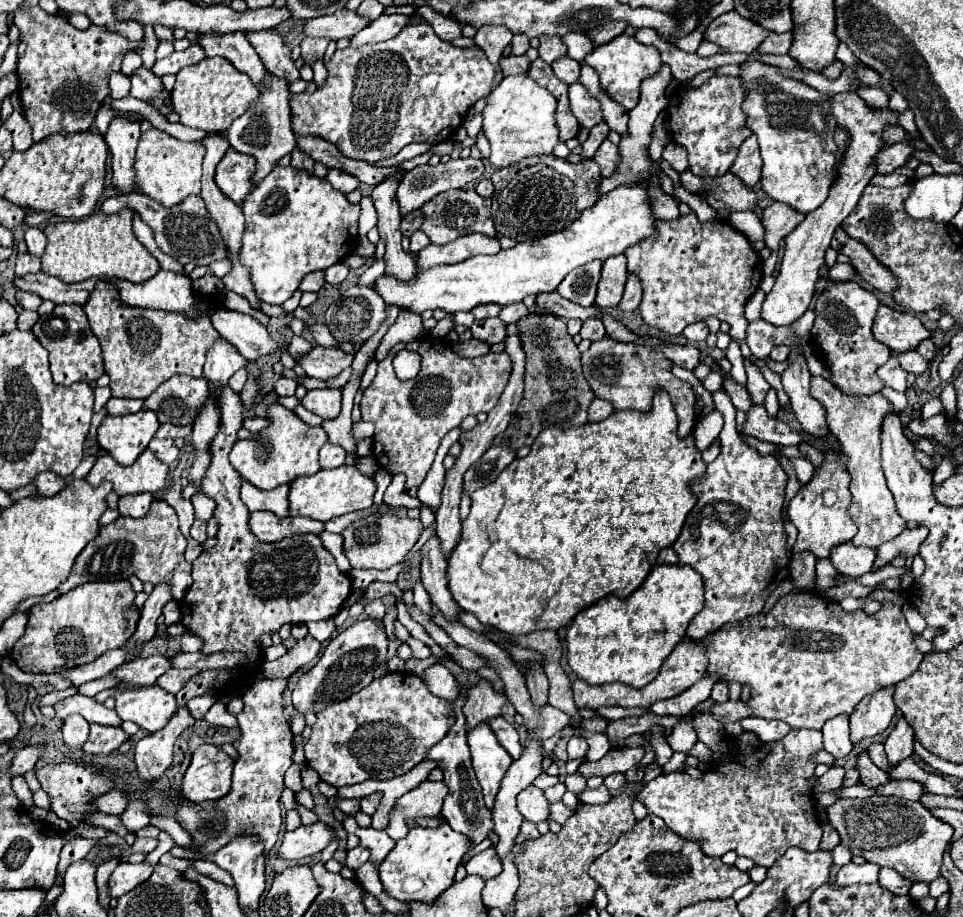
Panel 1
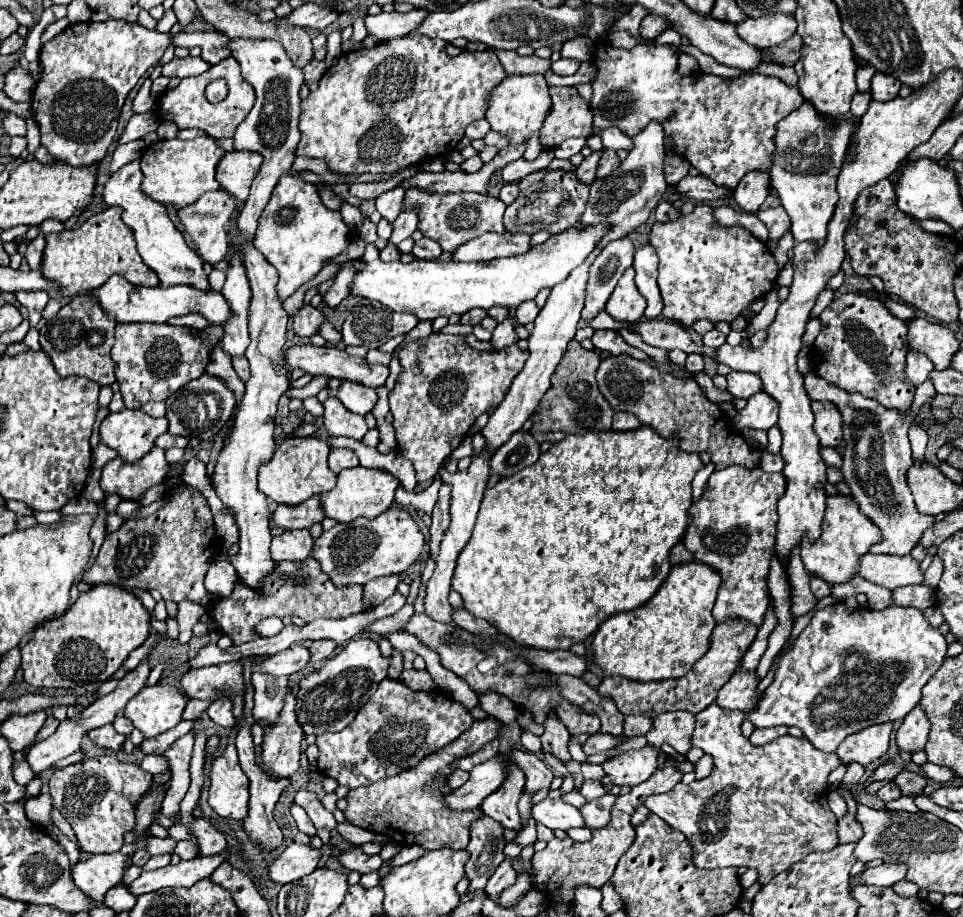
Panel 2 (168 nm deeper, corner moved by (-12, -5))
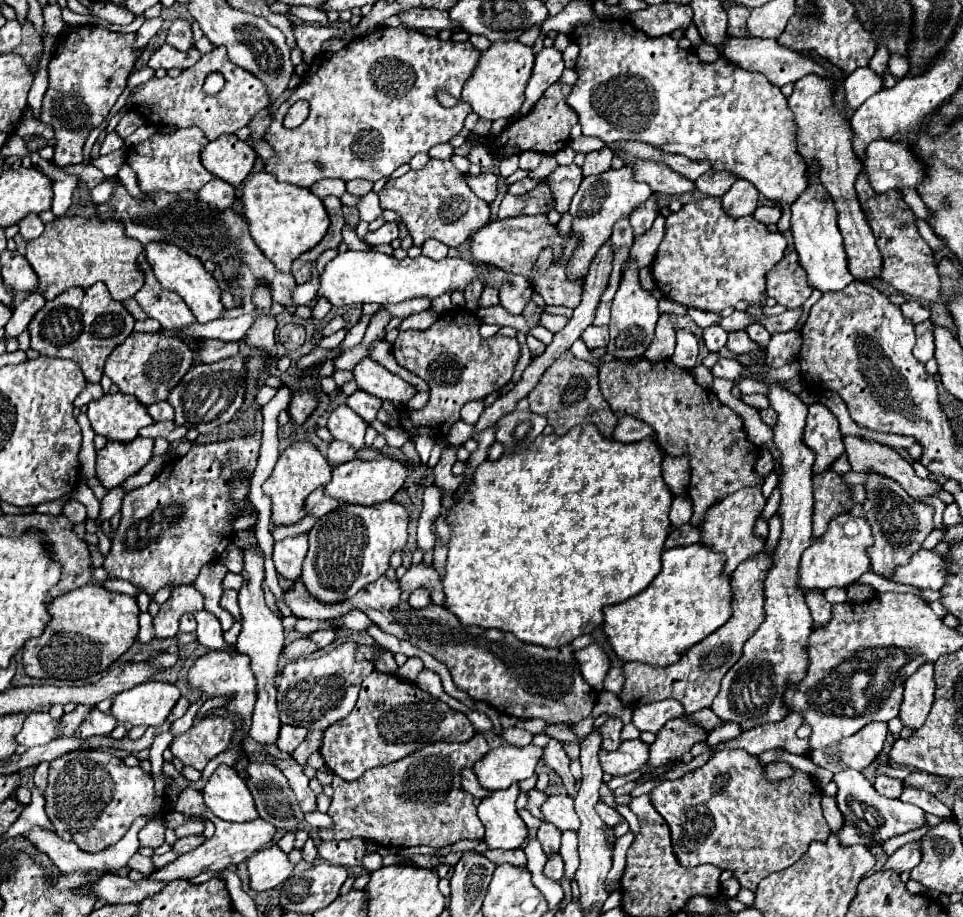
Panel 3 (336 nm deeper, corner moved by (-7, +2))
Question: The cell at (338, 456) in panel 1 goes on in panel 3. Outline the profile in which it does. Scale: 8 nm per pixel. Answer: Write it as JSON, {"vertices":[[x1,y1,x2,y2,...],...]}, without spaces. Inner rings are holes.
{"vertices":[[334,440,334,442,330,444,330,448,328,448,328,460,330,460,334,466,354,460,354,456,356,456,354,448,350,448,350,444,346,444,346,442]]}

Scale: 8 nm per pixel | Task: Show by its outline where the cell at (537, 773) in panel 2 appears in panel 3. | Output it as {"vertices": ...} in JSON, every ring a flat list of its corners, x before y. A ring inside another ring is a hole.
{"vertices":[[530,790,528,792,528,804,526,804,526,810,532,814,532,816,536,816,540,822,546,822,546,818,542,816,542,812,540,812,540,806,542,806,542,802,546,802,546,794,544,792,538,792,538,790]]}

